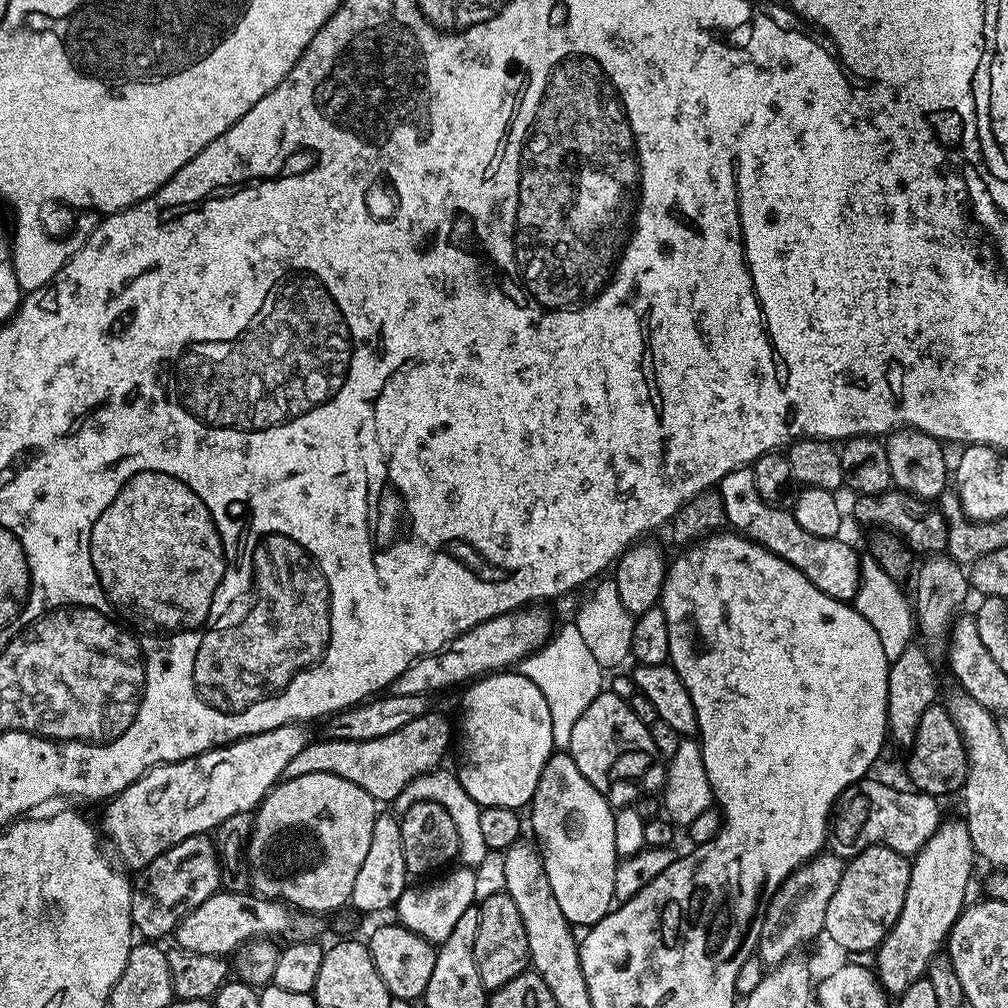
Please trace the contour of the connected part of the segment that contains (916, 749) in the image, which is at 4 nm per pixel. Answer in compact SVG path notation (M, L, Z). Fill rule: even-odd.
M932 705L922 714L915 740L912 747L909 748L907 756L906 770L912 782L911 787L915 791L942 798L942 795L954 791L957 793L963 787L968 769L964 740L958 734L958 728L950 718L945 705Z

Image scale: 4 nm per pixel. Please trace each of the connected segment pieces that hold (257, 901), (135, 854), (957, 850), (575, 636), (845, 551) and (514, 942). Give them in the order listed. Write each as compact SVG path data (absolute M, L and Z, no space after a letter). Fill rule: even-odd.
M251 891L247 892L216 892L206 902L202 902L193 912L189 912L179 924L176 925L174 940L179 947L186 950L194 950L194 954L210 954L211 956L227 957L228 952L232 952L236 947L247 945L249 942L261 938L277 938L281 936L281 941L297 944L307 940L316 940L319 937L320 924L315 915L303 910L297 910L287 903L279 900L270 900L266 896L257 896Z
M300 722L278 726L194 758L159 764L142 774L142 778L107 801L105 807L108 809L104 812L102 832L112 839L120 855L119 863L125 869L145 868L170 846L186 842L191 836L211 833L230 814L252 812L284 776L286 765L309 744L310 735L304 728L307 727Z
M941 819L926 846L922 846L922 850L911 861L910 886L906 886L906 902L902 902L902 914L898 914L894 926L874 952L874 971L885 992L904 992L910 982L921 979L927 973L930 961L945 947L948 932L969 899L972 860L976 859L976 852L970 842L970 830L963 819Z
M568 622L561 627L559 625L543 647L520 661L518 670L538 686L538 690L547 700L553 747L558 750L569 749L576 722L604 690L604 669L598 666L594 654L587 649L576 624Z
M745 466L723 476L720 479L718 491L722 498L722 506L726 506L726 524L731 531L748 537L755 544L761 544L766 550L778 554L778 558L790 562L790 566L802 570L802 574L806 574L806 578L810 578L810 582L814 582L814 586L818 586L818 590L822 590L822 594L830 594L830 598L835 600L855 601L856 591L860 585L860 556L844 541L844 538L835 536L818 538L814 534L810 534L810 530L802 530L802 526L798 526L798 522L792 517L792 513L787 507L784 509L784 506L768 504L760 497L754 486L754 474L751 467Z
M497 890L479 901L478 939L474 941L474 962L478 962L478 978L486 989L501 988L529 967L526 926L522 926L522 914L514 906L514 898Z

